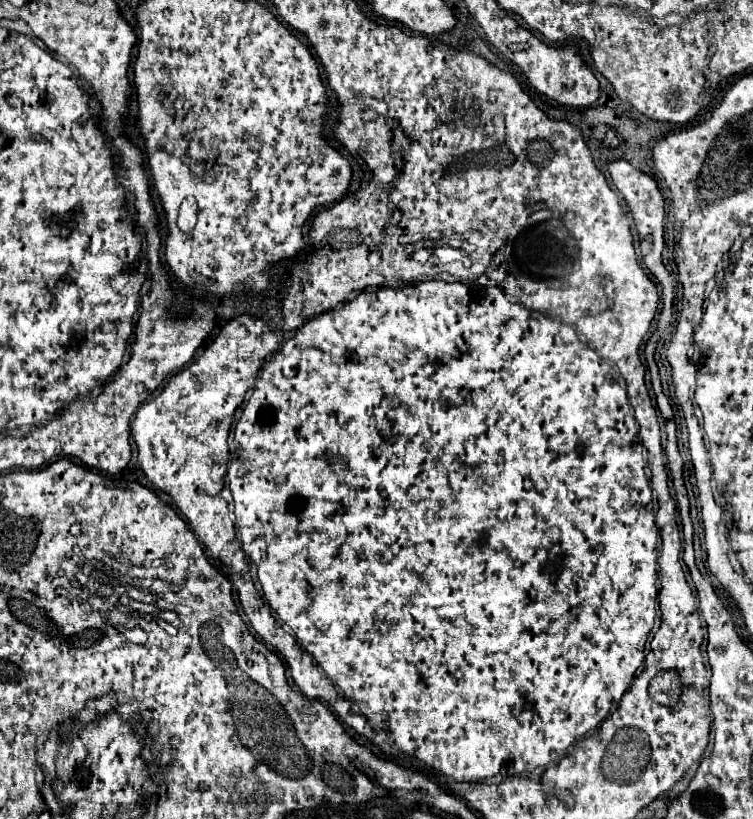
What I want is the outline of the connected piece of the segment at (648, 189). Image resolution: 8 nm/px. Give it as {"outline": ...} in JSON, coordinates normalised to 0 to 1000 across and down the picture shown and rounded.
{"outline":[[[815,195],[807,200],[807,210],[815,220],[815,227],[821,230],[821,234],[829,239],[837,259],[839,259],[839,266],[842,266],[842,274],[845,274],[845,281],[847,281],[847,293],[850,293],[850,305],[853,305],[853,317],[855,322],[861,325],[861,330],[869,335],[869,339],[876,344],[876,347],[887,347],[890,342],[890,335],[884,332],[882,322],[879,322],[879,303],[882,303],[882,291],[879,291],[879,281],[882,281],[882,244],[879,244],[879,237],[869,222],[866,215],[839,205],[831,195]]]}

